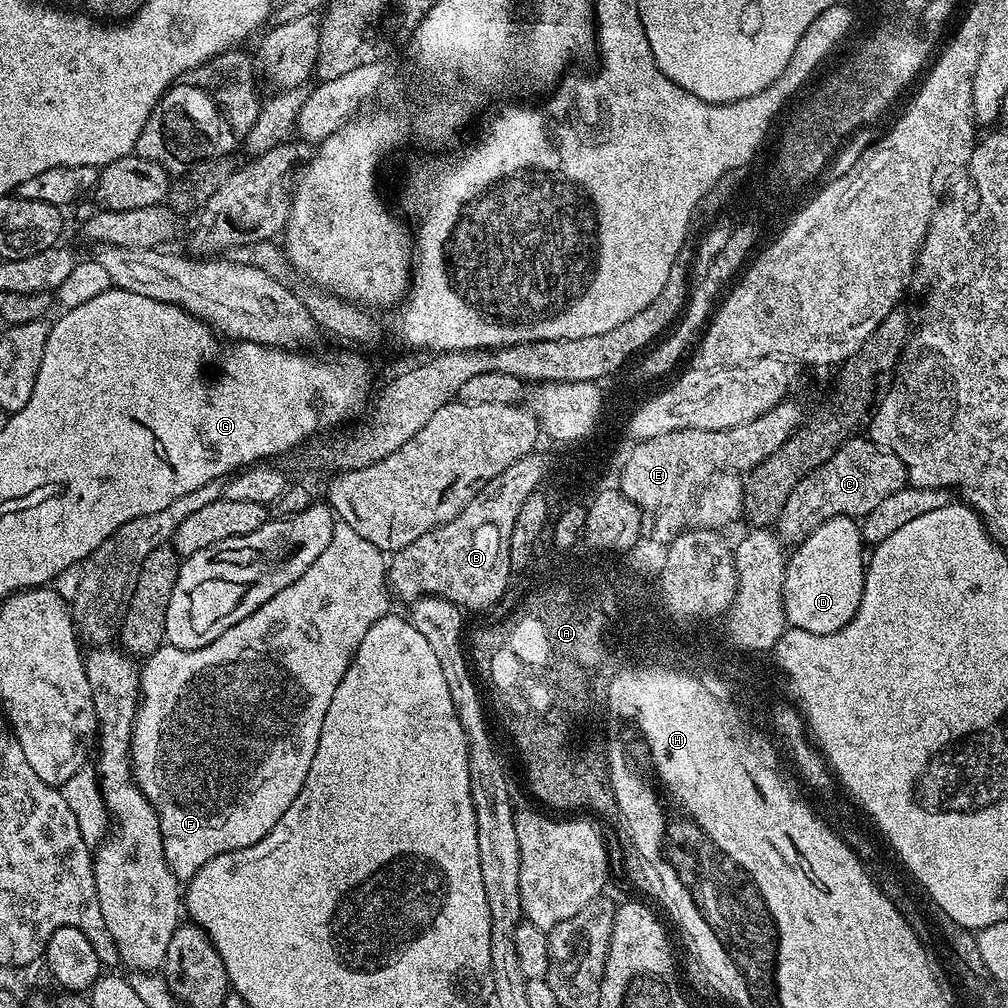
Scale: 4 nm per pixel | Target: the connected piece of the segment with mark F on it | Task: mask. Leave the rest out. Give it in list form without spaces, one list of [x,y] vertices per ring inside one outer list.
[[[343,522],[333,523],[330,546],[318,554],[318,562],[298,578],[286,590],[282,590],[270,602],[266,602],[254,614],[242,618],[230,630],[226,630],[214,642],[202,646],[200,650],[186,650],[182,653],[184,660],[196,660],[203,656],[216,656],[213,660],[204,660],[193,668],[188,668],[180,677],[164,676],[163,655],[153,654],[147,657],[140,674],[140,691],[142,701],[136,713],[136,722],[132,725],[130,741],[130,764],[134,769],[134,783],[143,792],[145,799],[156,810],[160,820],[160,833],[164,843],[164,861],[171,866],[177,880],[191,880],[197,870],[208,860],[222,855],[224,852],[236,852],[239,848],[248,848],[251,844],[263,838],[288,808],[298,798],[302,786],[306,782],[306,774],[310,770],[310,762],[314,762],[314,754],[318,750],[318,738],[322,734],[322,722],[326,718],[326,710],[330,710],[330,698],[334,698],[334,690],[338,690],[338,682],[348,669],[348,663],[355,656],[362,638],[366,638],[366,630],[383,616],[389,615],[388,596],[390,588],[386,583],[386,556],[378,546],[366,542],[350,526]]]

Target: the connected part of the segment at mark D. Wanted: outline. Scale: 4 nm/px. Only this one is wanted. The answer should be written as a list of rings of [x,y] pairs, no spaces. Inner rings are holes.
[[[835,516],[822,522],[815,530],[808,533],[803,540],[791,549],[784,565],[784,618],[791,627],[801,628],[810,634],[834,634],[834,630],[842,630],[860,605],[864,589],[864,573],[866,571],[866,550],[862,545],[858,524],[853,517]]]

